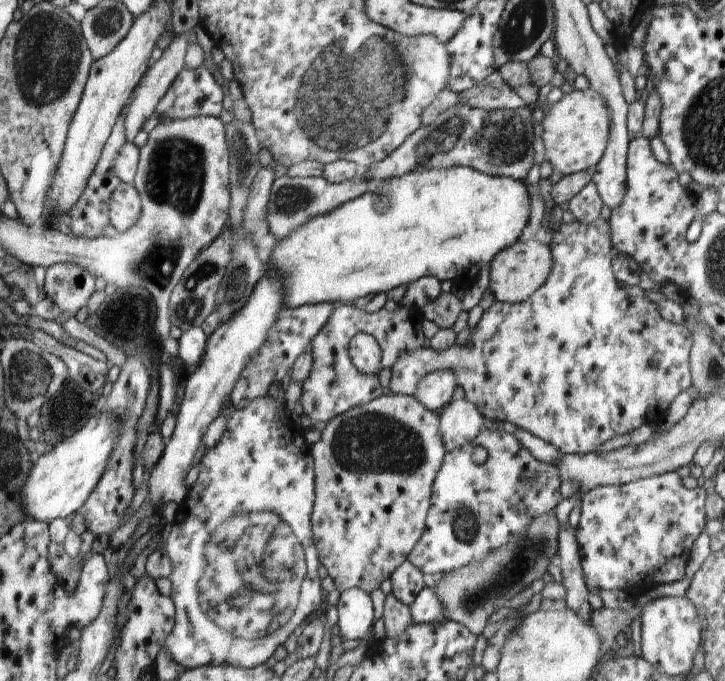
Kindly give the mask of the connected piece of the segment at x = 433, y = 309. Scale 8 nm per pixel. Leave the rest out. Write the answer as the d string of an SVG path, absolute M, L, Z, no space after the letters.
M440 293L436 300L419 309L423 318L432 320L439 328L450 328L462 310L461 300L453 293Z

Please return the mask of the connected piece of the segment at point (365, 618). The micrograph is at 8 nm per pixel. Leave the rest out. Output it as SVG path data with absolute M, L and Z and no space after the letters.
M361 588L343 590L338 594L338 628L342 640L361 640L371 630L374 622L374 607L367 592Z

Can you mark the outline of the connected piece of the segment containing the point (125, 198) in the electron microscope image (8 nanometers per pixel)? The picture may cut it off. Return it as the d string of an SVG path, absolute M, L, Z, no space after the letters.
M118 183L109 194L107 208L109 224L112 224L118 233L127 231L136 224L141 213L141 200L134 185Z

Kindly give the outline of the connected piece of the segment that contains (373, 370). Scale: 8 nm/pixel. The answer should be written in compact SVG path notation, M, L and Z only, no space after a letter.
M355 334L348 346L349 357L356 370L364 374L379 374L381 363L381 348L372 335Z

